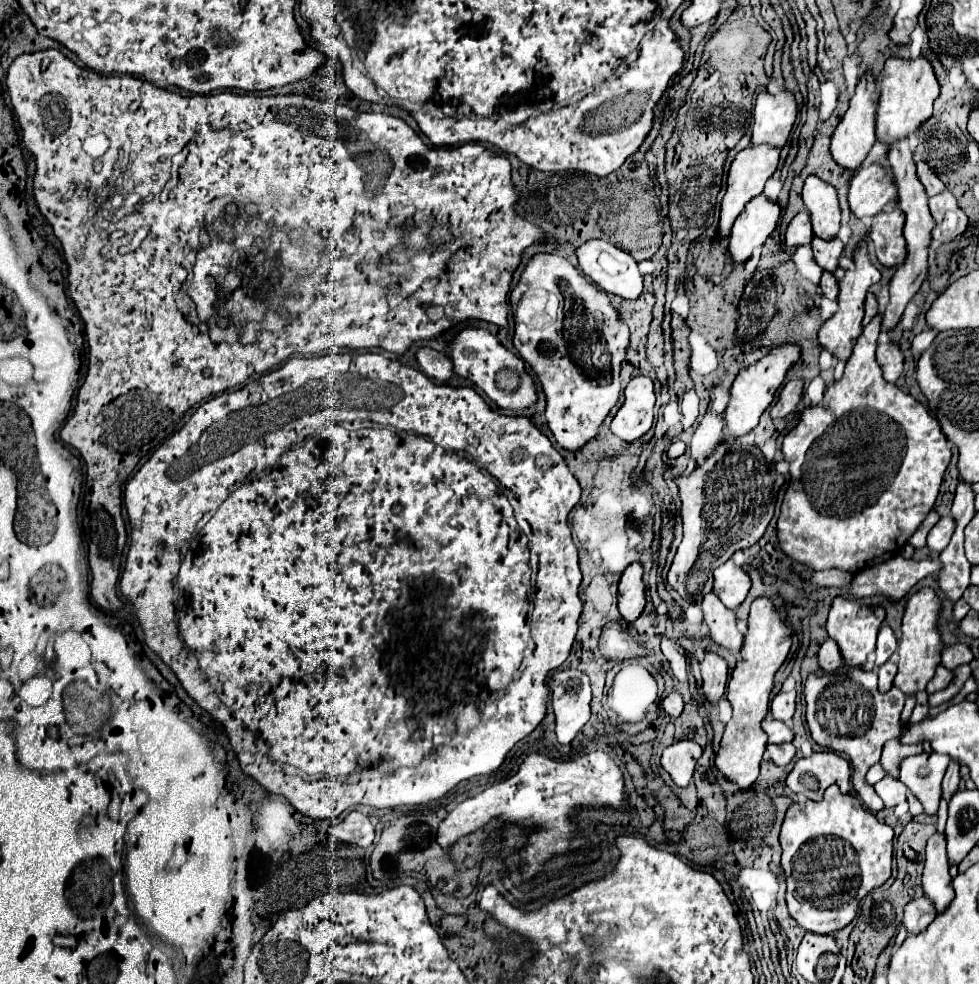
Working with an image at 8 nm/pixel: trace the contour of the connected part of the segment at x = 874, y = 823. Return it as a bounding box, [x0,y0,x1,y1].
[780,785,892,935]

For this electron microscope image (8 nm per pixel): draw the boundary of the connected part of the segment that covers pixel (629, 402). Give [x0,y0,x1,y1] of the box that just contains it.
[610,377,656,443]

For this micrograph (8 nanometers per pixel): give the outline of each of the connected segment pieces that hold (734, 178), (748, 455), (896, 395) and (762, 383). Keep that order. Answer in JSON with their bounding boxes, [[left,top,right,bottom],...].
[[720,145,780,237],[668,441,786,651],[778,313,952,571],[724,343,802,439]]

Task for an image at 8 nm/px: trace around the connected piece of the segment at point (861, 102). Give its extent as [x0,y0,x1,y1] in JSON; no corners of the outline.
[830,71,878,171]

